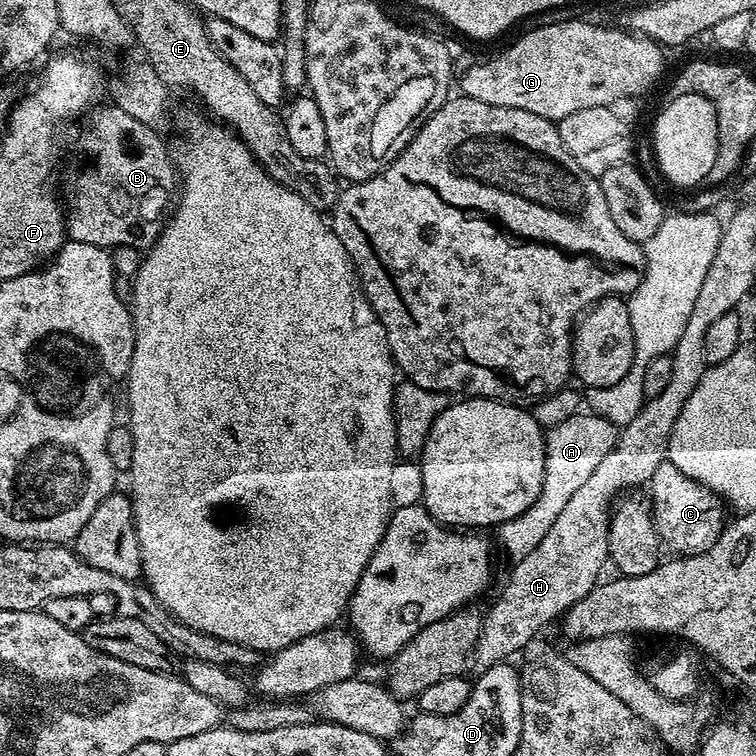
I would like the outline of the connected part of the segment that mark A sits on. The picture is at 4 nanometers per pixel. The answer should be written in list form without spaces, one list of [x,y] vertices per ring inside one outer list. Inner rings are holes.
[[[584,415],[571,416],[564,422],[558,422],[558,426],[547,429],[542,440],[542,475],[538,498],[532,501],[529,508],[525,508],[521,516],[515,516],[510,522],[499,525],[500,544],[512,555],[513,561],[530,554],[538,542],[546,538],[550,526],[554,526],[566,502],[570,502],[573,494],[590,479],[590,474],[594,474],[602,458],[606,458],[606,454],[610,454],[616,444],[618,428],[609,417]]]

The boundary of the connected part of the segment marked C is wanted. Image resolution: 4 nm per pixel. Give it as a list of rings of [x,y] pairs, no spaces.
[[[663,463],[654,470],[651,480],[646,485],[647,499],[650,501],[650,515],[656,532],[660,536],[661,545],[668,548],[669,553],[680,556],[693,556],[706,552],[719,538],[726,527],[724,520],[725,501],[706,488],[688,480],[676,466]]]

